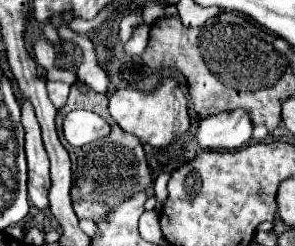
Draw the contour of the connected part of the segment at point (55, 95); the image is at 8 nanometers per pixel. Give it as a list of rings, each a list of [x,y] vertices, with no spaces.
[[[47,82],[47,92],[49,92],[49,100],[53,102],[53,106],[57,110],[61,110],[67,102],[67,94],[69,94],[69,84],[63,82]]]

